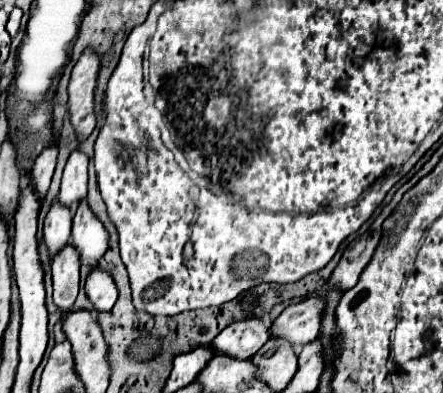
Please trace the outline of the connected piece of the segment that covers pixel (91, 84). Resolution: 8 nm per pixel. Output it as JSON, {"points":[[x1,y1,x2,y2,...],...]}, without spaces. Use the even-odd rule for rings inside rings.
{"points":[[86,49,70,77,68,105,72,113,72,125,76,127,80,141,84,141,96,127,94,91,96,91,98,71,100,71,100,57,96,57,92,49]]}

